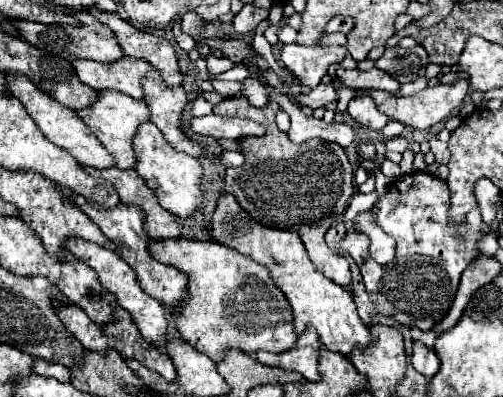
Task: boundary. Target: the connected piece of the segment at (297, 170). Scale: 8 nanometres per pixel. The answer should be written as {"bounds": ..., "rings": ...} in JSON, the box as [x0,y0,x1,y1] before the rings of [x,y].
{"bounds":[215,94,355,288],"rings":[[[241,94],[217,104],[215,114],[221,116],[239,116],[261,122],[265,126],[265,136],[249,136],[241,140],[241,152],[245,164],[239,168],[229,168],[225,174],[225,190],[237,198],[243,210],[249,212],[253,220],[263,226],[277,230],[297,232],[307,248],[307,254],[317,270],[321,270],[329,280],[337,282],[343,288],[351,286],[349,264],[341,254],[335,254],[325,244],[325,232],[331,228],[337,218],[349,206],[349,200],[355,192],[353,188],[353,168],[345,150],[339,144],[325,140],[307,140],[293,144],[285,132],[275,124],[277,104],[269,102],[263,108],[251,106]]]}

